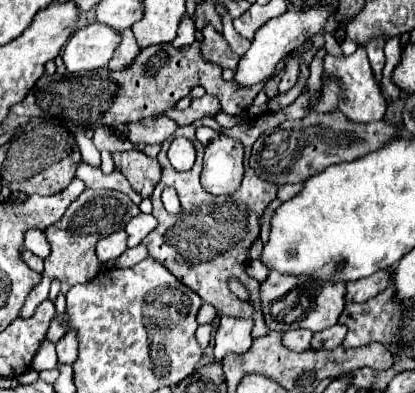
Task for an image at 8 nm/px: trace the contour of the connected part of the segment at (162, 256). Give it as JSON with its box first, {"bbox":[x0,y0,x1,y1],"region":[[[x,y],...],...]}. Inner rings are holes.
{"bbox":[141,92,309,338],"region":[[[303,92],[293,104],[289,104],[287,108],[275,112],[275,114],[263,114],[259,118],[251,118],[247,124],[241,126],[233,126],[233,128],[221,128],[213,118],[201,118],[193,124],[181,126],[173,132],[173,136],[169,140],[165,140],[161,144],[161,152],[157,156],[163,174],[159,184],[155,186],[153,194],[151,194],[151,202],[153,202],[153,216],[159,220],[157,228],[141,242],[147,250],[149,256],[157,262],[161,262],[177,280],[181,280],[185,286],[189,286],[195,294],[201,296],[203,302],[215,306],[219,316],[233,316],[233,318],[251,318],[253,320],[253,338],[257,336],[265,336],[269,330],[265,330],[265,322],[261,316],[261,308],[257,308],[257,300],[259,300],[259,292],[257,292],[257,280],[253,280],[251,276],[245,274],[243,262],[247,260],[247,248],[251,246],[251,242],[259,236],[259,216],[263,214],[263,210],[267,208],[267,204],[275,198],[277,194],[277,186],[269,184],[261,178],[255,176],[253,168],[249,166],[249,156],[251,156],[251,146],[253,142],[267,132],[269,128],[275,128],[277,124],[283,124],[285,120],[297,120],[301,116],[307,116],[307,108],[309,108],[309,96],[307,92]],[[199,126],[209,126],[213,130],[221,130],[223,134],[239,140],[245,146],[245,158],[247,158],[247,166],[245,166],[245,182],[243,186],[237,190],[237,194],[233,196],[209,196],[205,190],[201,190],[199,184],[199,174],[201,174],[201,144],[195,140],[195,128]],[[185,136],[195,144],[197,150],[197,160],[195,166],[189,172],[177,172],[169,160],[167,160],[167,150],[169,144],[179,138]],[[165,186],[173,186],[179,194],[179,200],[185,200],[185,208],[181,212],[181,216],[169,216],[161,204],[161,192]],[[229,280],[239,280],[251,300],[241,300],[237,298],[231,290],[229,290]]]}

